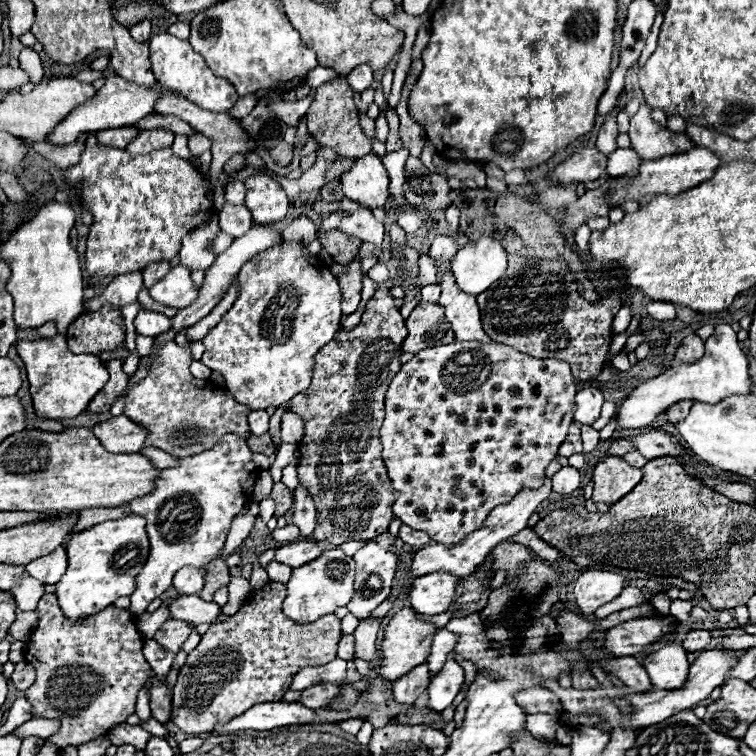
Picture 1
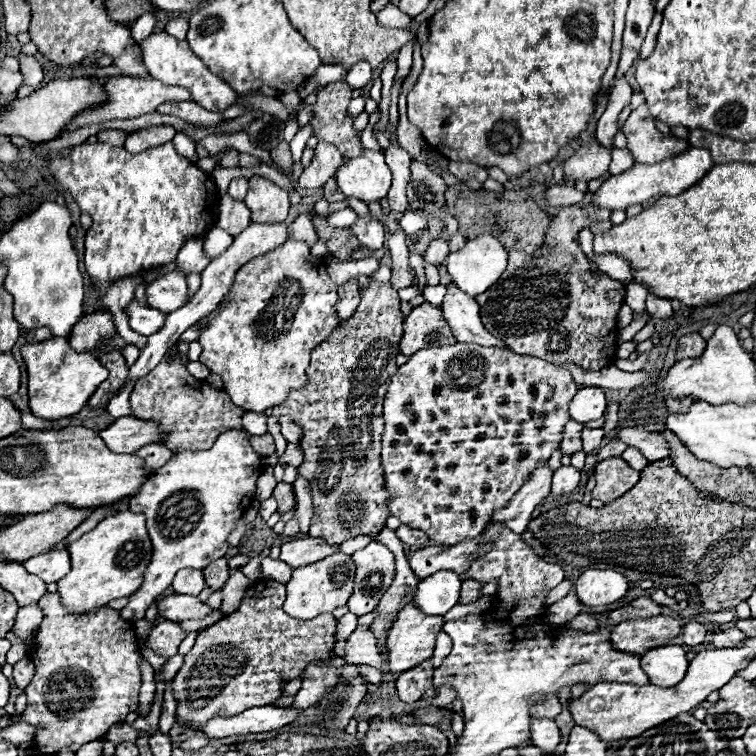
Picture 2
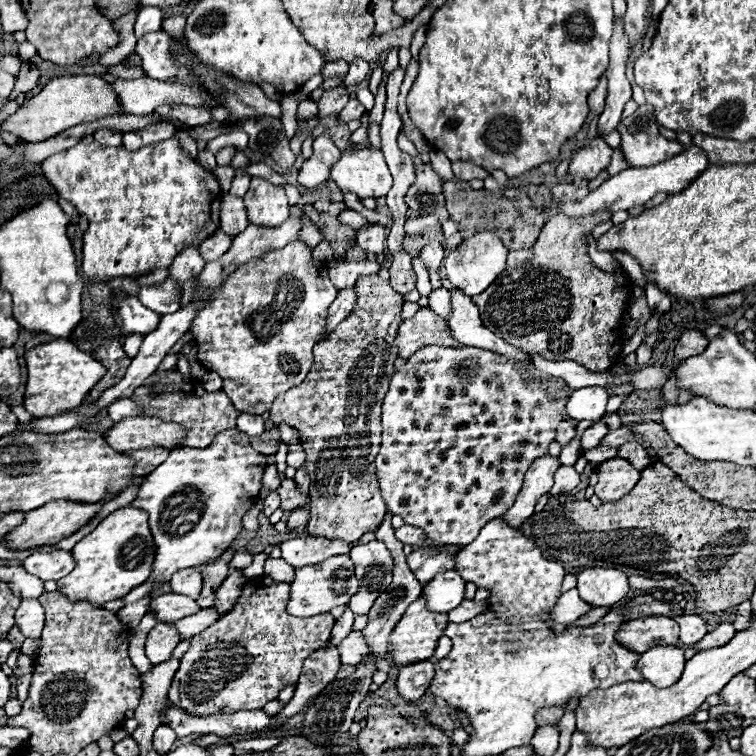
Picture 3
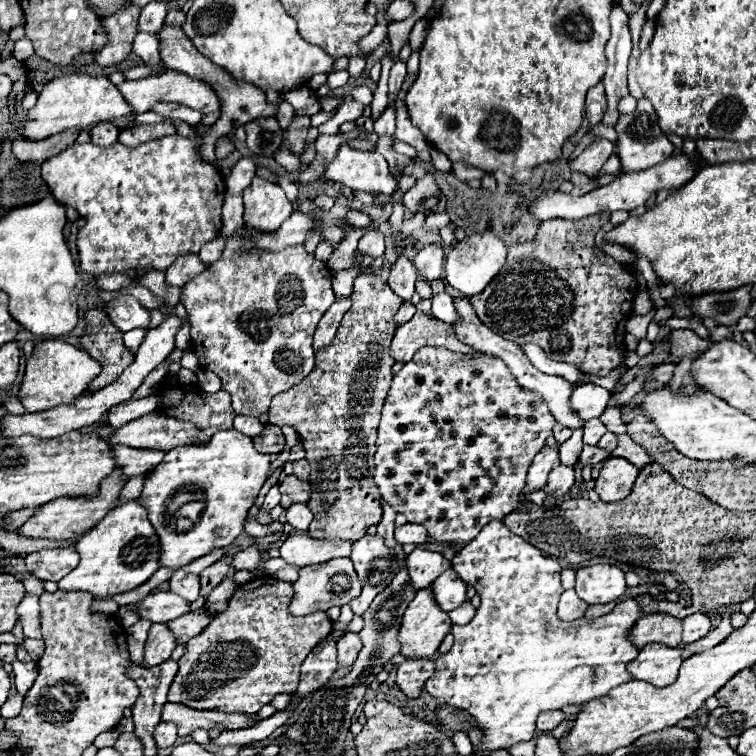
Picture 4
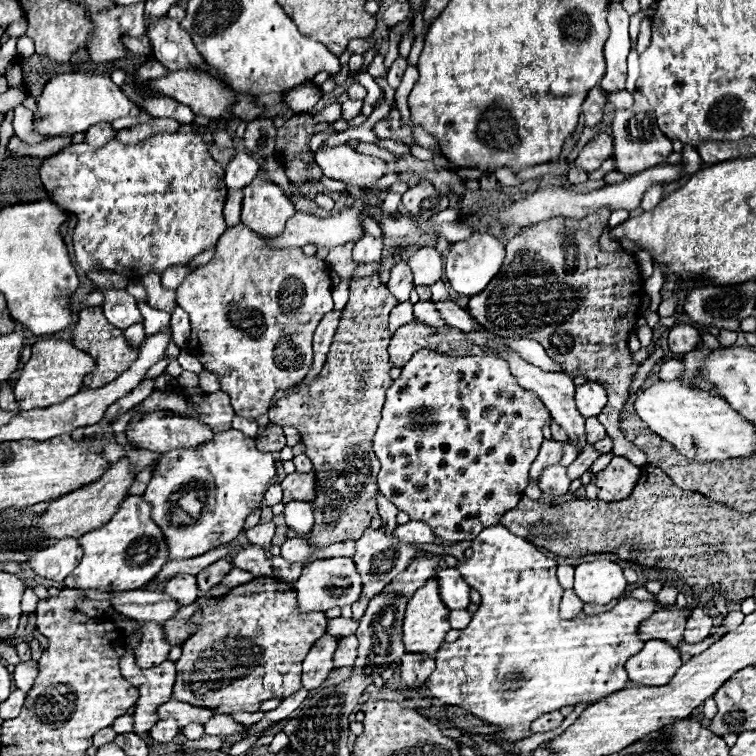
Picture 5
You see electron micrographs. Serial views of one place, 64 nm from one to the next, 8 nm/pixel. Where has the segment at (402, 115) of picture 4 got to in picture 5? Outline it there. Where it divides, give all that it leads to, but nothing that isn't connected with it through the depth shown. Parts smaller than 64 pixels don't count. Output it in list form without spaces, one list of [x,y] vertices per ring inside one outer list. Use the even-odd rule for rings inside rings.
[[[400,122],[400,128],[396,132],[392,132],[392,138],[398,138],[398,140],[402,140],[408,146],[418,146],[416,140],[414,140],[414,132],[404,122]]]

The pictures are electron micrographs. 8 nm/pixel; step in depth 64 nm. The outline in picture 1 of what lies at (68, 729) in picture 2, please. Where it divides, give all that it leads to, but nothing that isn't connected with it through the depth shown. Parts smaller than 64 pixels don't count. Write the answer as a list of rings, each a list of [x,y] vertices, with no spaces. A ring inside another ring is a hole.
[[[44,594],[34,610],[38,614],[38,626],[28,640],[26,658],[36,668],[36,682],[32,684],[32,688],[26,690],[26,698],[32,704],[34,718],[58,718],[62,722],[60,732],[56,732],[48,740],[56,742],[60,748],[66,748],[66,746],[80,746],[98,736],[104,736],[108,730],[112,730],[118,724],[124,724],[126,718],[134,714],[136,696],[140,688],[148,684],[148,680],[152,680],[152,716],[158,722],[170,720],[172,710],[170,688],[166,680],[160,680],[146,662],[142,654],[144,638],[136,628],[136,620],[130,618],[130,614],[126,614],[124,608],[108,606],[100,614],[88,618],[86,622],[68,622],[62,616],[62,610],[58,608],[56,596]]]

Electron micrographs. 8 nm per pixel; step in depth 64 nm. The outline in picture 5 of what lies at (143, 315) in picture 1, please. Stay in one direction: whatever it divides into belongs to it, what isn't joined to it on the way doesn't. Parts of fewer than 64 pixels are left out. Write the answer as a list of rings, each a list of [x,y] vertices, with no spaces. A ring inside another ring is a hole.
[[[102,290],[104,292],[104,304],[102,310],[110,324],[114,324],[120,330],[126,330],[134,322],[142,322],[142,314],[136,306],[136,298],[130,298],[126,290]]]

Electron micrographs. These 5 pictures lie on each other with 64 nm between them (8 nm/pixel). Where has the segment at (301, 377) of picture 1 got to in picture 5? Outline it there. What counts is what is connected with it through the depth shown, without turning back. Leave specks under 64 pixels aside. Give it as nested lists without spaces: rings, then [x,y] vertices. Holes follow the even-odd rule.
[[[238,224],[234,228],[228,228],[218,244],[216,244],[216,256],[200,266],[198,270],[194,270],[194,274],[190,274],[176,290],[176,302],[180,308],[184,308],[184,312],[188,312],[190,316],[190,322],[192,322],[192,334],[190,334],[190,340],[186,344],[186,350],[196,356],[204,370],[208,372],[214,372],[220,380],[220,388],[224,392],[228,392],[230,400],[232,400],[232,408],[238,416],[246,416],[246,418],[258,418],[262,414],[268,412],[270,408],[270,400],[272,396],[278,392],[278,390],[284,390],[286,386],[294,386],[298,384],[310,370],[312,366],[312,336],[314,336],[314,330],[318,326],[318,322],[322,320],[322,316],[326,312],[330,312],[334,308],[334,302],[332,302],[332,284],[330,284],[330,268],[326,266],[326,262],[318,260],[316,256],[304,256],[302,248],[282,248],[282,250],[272,250],[264,244],[262,238],[258,238],[258,234],[254,234],[248,226],[244,224]]]

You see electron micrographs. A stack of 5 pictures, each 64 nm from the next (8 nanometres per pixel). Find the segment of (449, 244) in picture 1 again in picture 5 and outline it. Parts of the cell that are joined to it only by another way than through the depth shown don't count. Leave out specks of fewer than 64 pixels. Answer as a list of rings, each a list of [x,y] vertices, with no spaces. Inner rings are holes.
[[[434,246],[420,248],[410,260],[408,260],[414,284],[416,286],[432,286],[442,276],[442,254]]]

